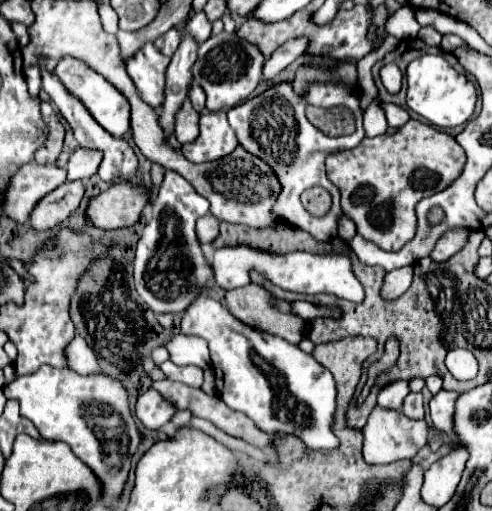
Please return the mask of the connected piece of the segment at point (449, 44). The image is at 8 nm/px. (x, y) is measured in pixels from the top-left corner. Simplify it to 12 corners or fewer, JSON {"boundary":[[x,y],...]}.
{"boundary":[[452,34],[442,36],[444,52],[454,52],[460,46],[468,46],[466,40]]}

